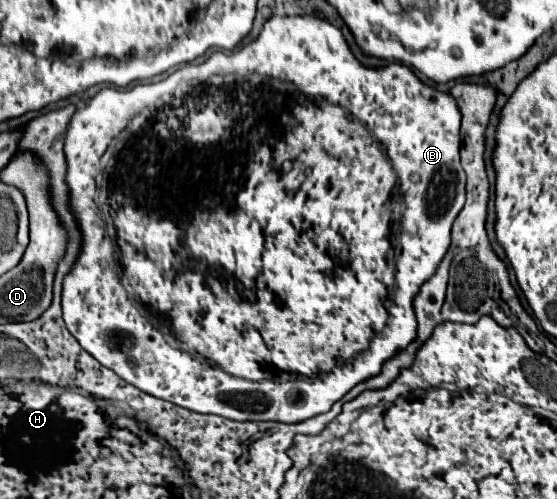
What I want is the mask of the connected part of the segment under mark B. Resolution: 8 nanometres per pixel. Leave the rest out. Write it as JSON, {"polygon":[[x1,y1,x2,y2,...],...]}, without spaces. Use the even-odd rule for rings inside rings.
{"polygon":[[272,16,272,18,264,24,260,36,258,36,256,40,252,40,250,44,244,46,240,45,230,52,224,52,218,48,211,48,198,58,198,60,195,59,193,62,187,62,186,65,180,66,177,70,176,67,174,67,152,79,146,80,144,83,138,83,130,89,102,89,94,96,94,100,90,100,82,110,76,110,76,112,74,112,74,116,72,116,72,120,70,120,68,128,66,128,64,156,66,156,66,164,68,164,68,170,66,170,66,186,68,186,68,194,70,194,70,210,74,212,74,220,76,220,78,230,80,230,80,234,82,234,82,246,80,246,78,258,74,260,70,272,64,276,64,294,62,294,64,320,66,320,66,326,68,326,68,330,72,332,72,336,80,342,80,346,82,346,88,354,92,354,102,366,114,370,114,372,116,372,120,378,124,378,128,384,140,388,140,390,146,392,146,394,154,394,156,398,162,398,162,400,166,400,166,402,172,402,172,404,176,404,176,406,182,406,182,408,186,408,186,410,192,410,192,412,198,412,198,414,216,414,216,416,224,416,224,418,238,420,238,422,248,422,248,420,272,420,272,422,296,424,296,422,302,422,302,420,306,420,306,418,316,416,316,414,328,412,333,404,339,401,350,388,354,388,356,384,360,384,360,382,364,382,364,380,368,380,368,378,380,374,382,364,384,364,386,360,394,358,400,350,404,350,410,342,416,340,416,336,418,336,418,334,416,334,418,322,416,322,416,316,414,316,412,298,420,292,420,286,436,274,436,270,438,270,438,266,440,266,440,262,442,262,442,258,444,258,448,246,450,246,450,228,452,228,452,224,454,224,454,220,456,220,456,216,458,216,458,212,462,210,464,200,466,200,466,194,464,194,466,174,464,174,464,170,462,170,462,166,460,166,460,154,458,154,458,152,460,152,460,136,458,136,458,132,460,132,460,112,458,112,458,106,454,104,454,98,452,98,450,94,444,94,444,92,438,92,438,90,426,86,424,82,420,82,420,80,414,76,414,72,412,72,410,68,406,68,406,66,402,66,402,64,390,64,390,66,386,66,386,68,367,68,366,66,363,66,356,60,354,54,350,52,346,40,344,40,344,36,342,36,342,32,340,32,336,26,332,26,330,22,312,18,312,16],[274,78,288,80,288,82,296,84,302,92,306,92,308,96,314,96,314,102,312,102,312,98,302,96,302,94,292,96,292,86,290,86,288,82,280,82,280,80,274,80],[360,120,366,120,366,124,370,126,370,130,368,130,366,124,360,122],[98,122,106,122,106,128,102,128],[396,182,398,182,398,192,400,192,400,196,402,196,402,200,404,200,404,212,402,212,402,220,400,220,400,226,402,226,402,228,400,228,400,234,398,234,398,246,394,246,394,242,392,242,392,202,390,202,390,198,392,198,392,194,394,194,394,188,396,188],[396,284,397,293,395,293,394,296],[170,326,172,326,174,338,176,338,178,344,180,344,178,348,180,348,182,352,178,352,178,348,174,348,174,346,170,346,170,342,166,342,166,338,170,340]]}

